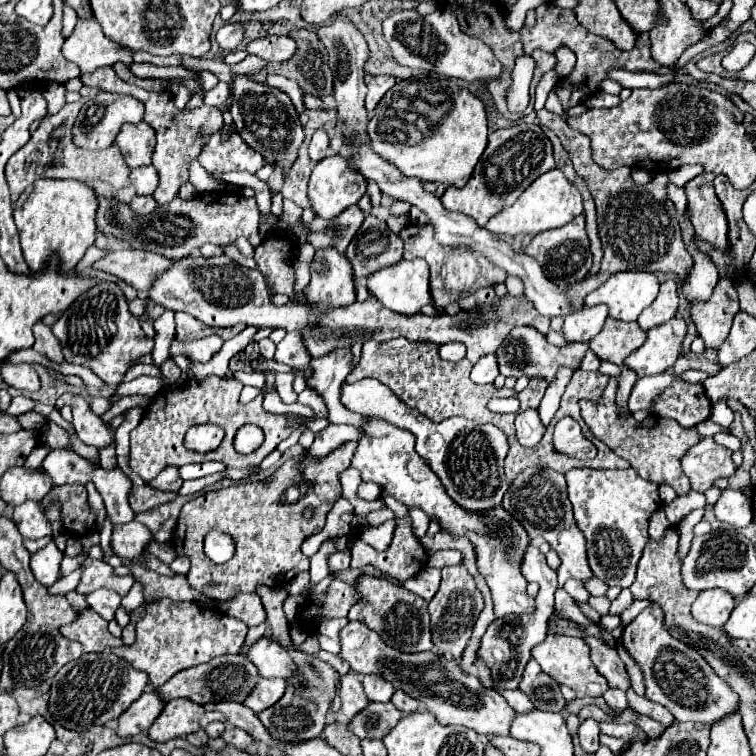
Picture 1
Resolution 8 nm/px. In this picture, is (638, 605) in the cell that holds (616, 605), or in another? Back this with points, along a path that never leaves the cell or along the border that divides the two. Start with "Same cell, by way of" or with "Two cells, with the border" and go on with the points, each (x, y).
Two cells, with the border (620, 615), (627, 608), (629, 608), (629, 606), (631, 606), (631, 604), (633, 604), (633, 602), (636, 599)

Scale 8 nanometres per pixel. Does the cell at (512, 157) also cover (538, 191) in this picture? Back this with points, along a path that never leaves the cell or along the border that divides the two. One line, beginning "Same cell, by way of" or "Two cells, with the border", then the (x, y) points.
Two cells, with the border (491, 219), (495, 214), (501, 212), (503, 208), (508, 208), (511, 204), (514, 204), (517, 198), (541, 174), (545, 174), (545, 172), (556, 167)

